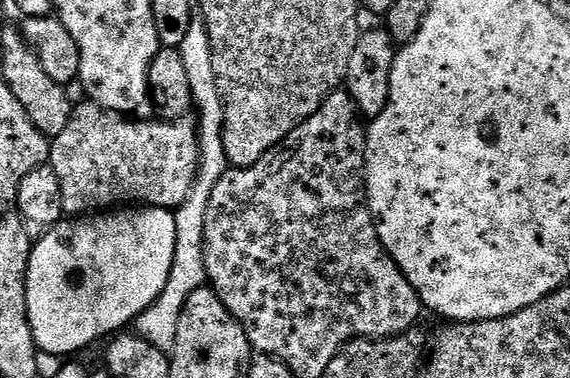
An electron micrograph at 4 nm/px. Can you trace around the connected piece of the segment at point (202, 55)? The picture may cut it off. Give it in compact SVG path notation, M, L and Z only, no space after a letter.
M193 20L190 32L186 32L186 40L178 47L186 73L190 80L190 92L194 103L195 113L198 117L198 133L200 136L200 163L194 184L190 188L190 196L181 206L177 206L176 231L178 240L174 244L174 264L170 268L170 280L166 280L166 288L162 288L162 296L137 316L134 323L135 333L140 334L154 348L171 352L174 348L174 339L178 336L178 320L182 316L182 308L186 308L186 300L191 294L198 292L198 288L208 281L206 260L204 259L204 229L206 228L206 208L210 204L210 196L222 180L222 176L229 170L228 157L222 144L222 128L224 127L224 102L220 99L218 84L214 80L214 60L210 52L208 29L203 21Z

